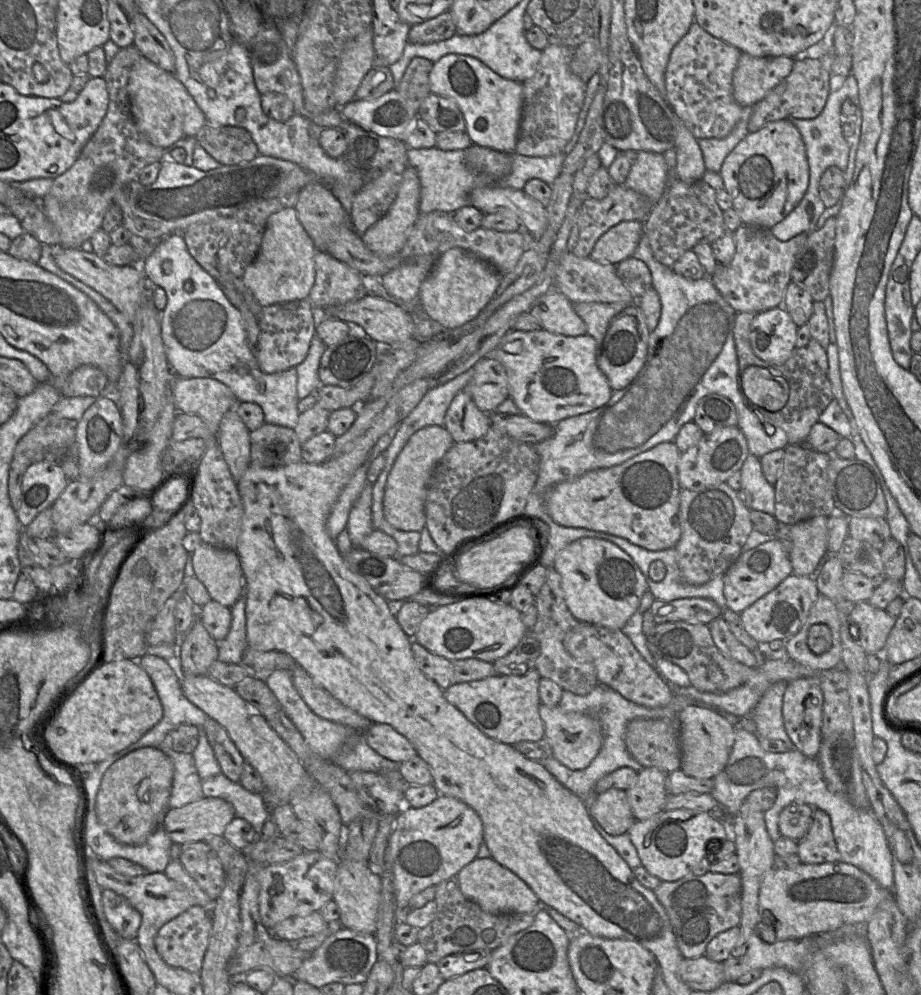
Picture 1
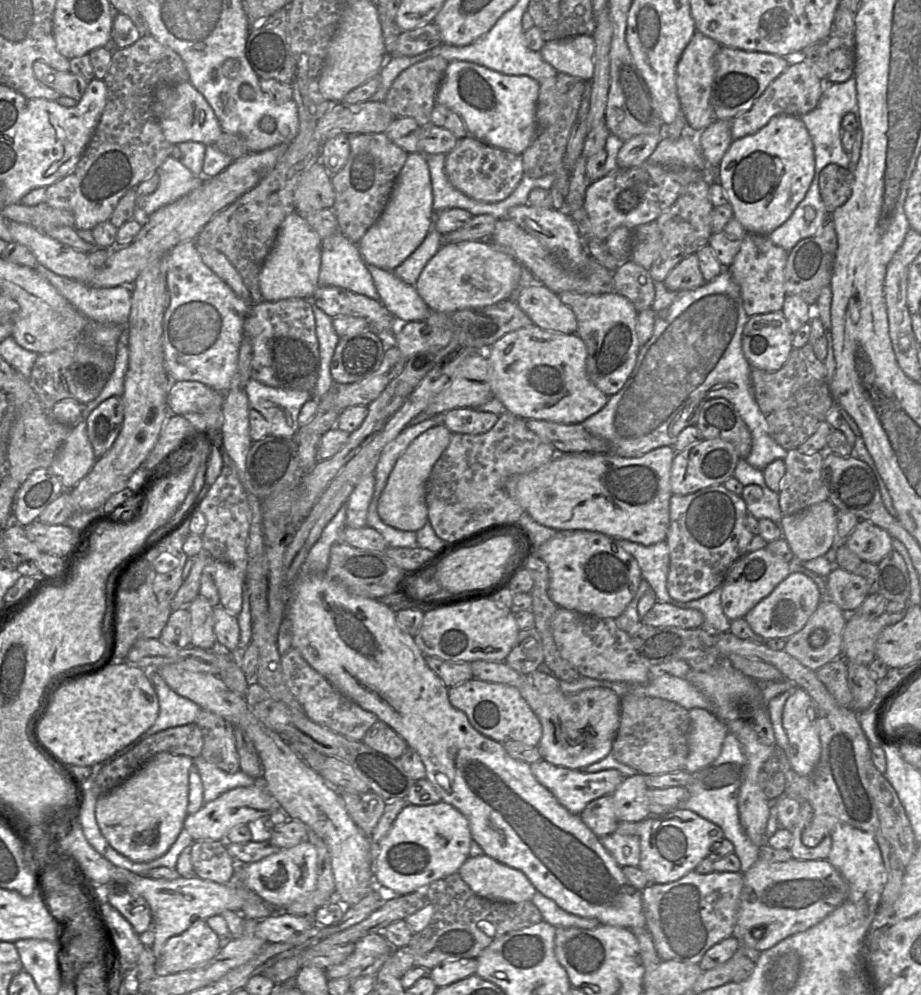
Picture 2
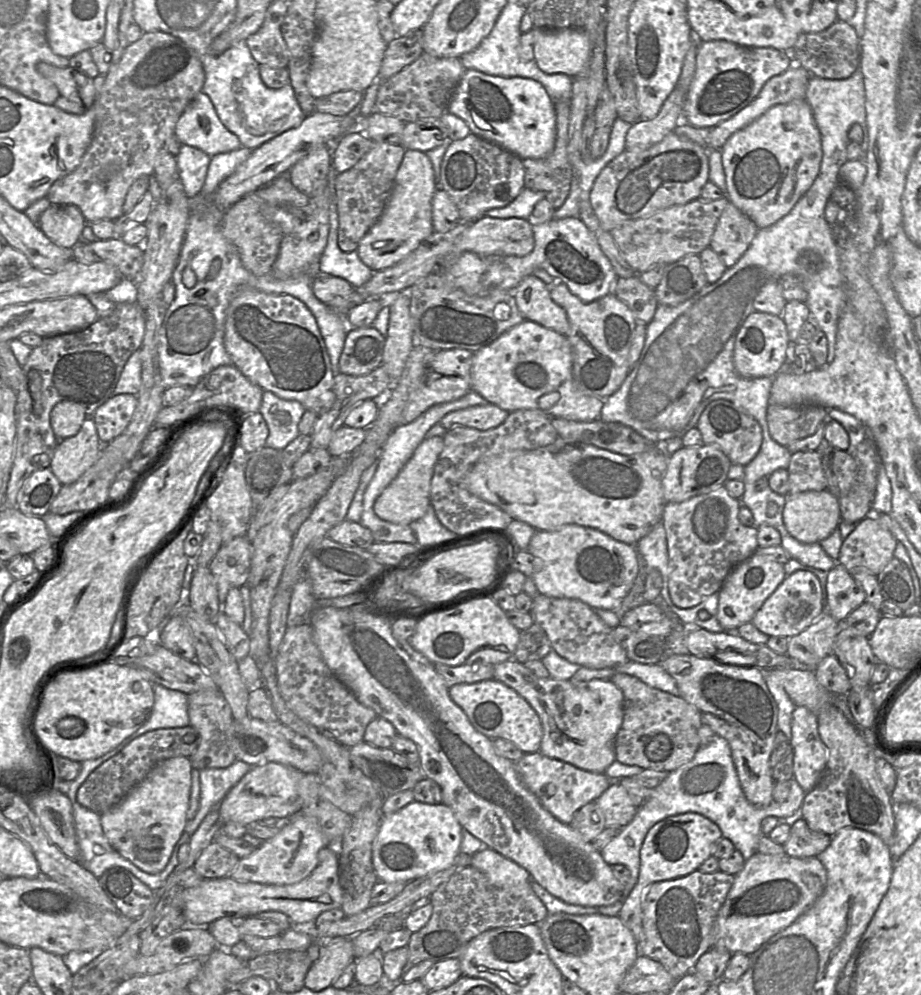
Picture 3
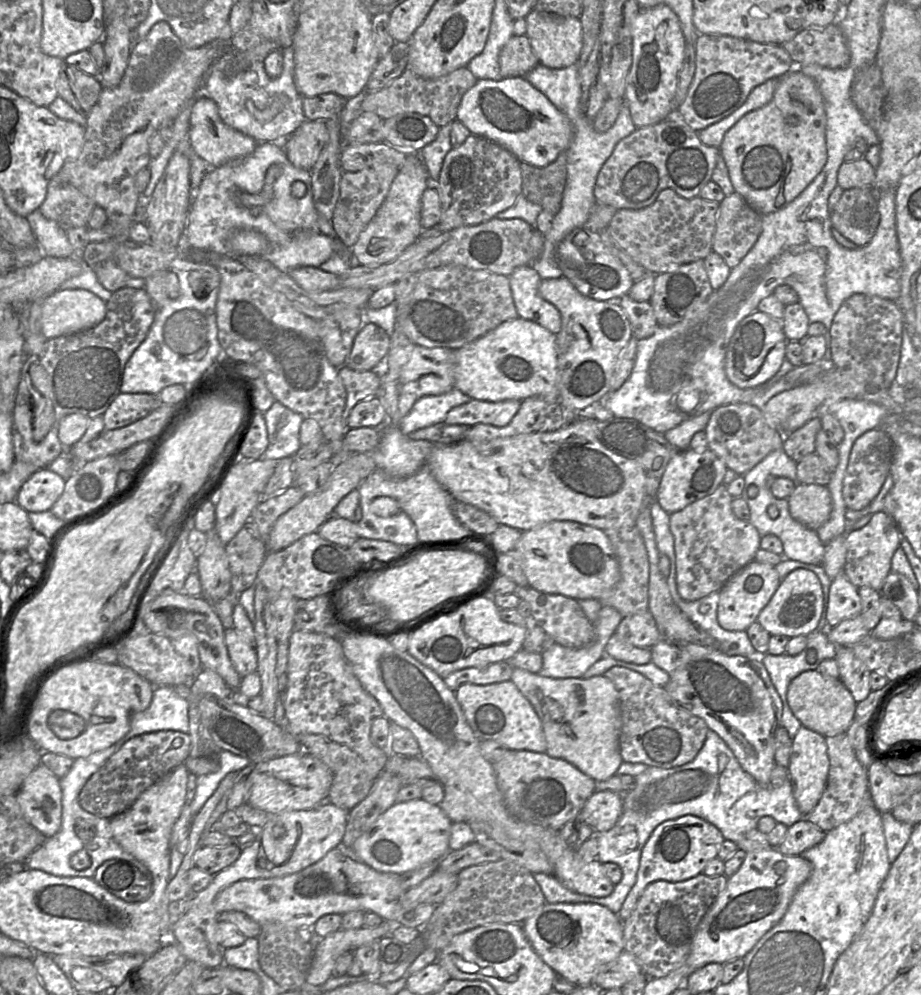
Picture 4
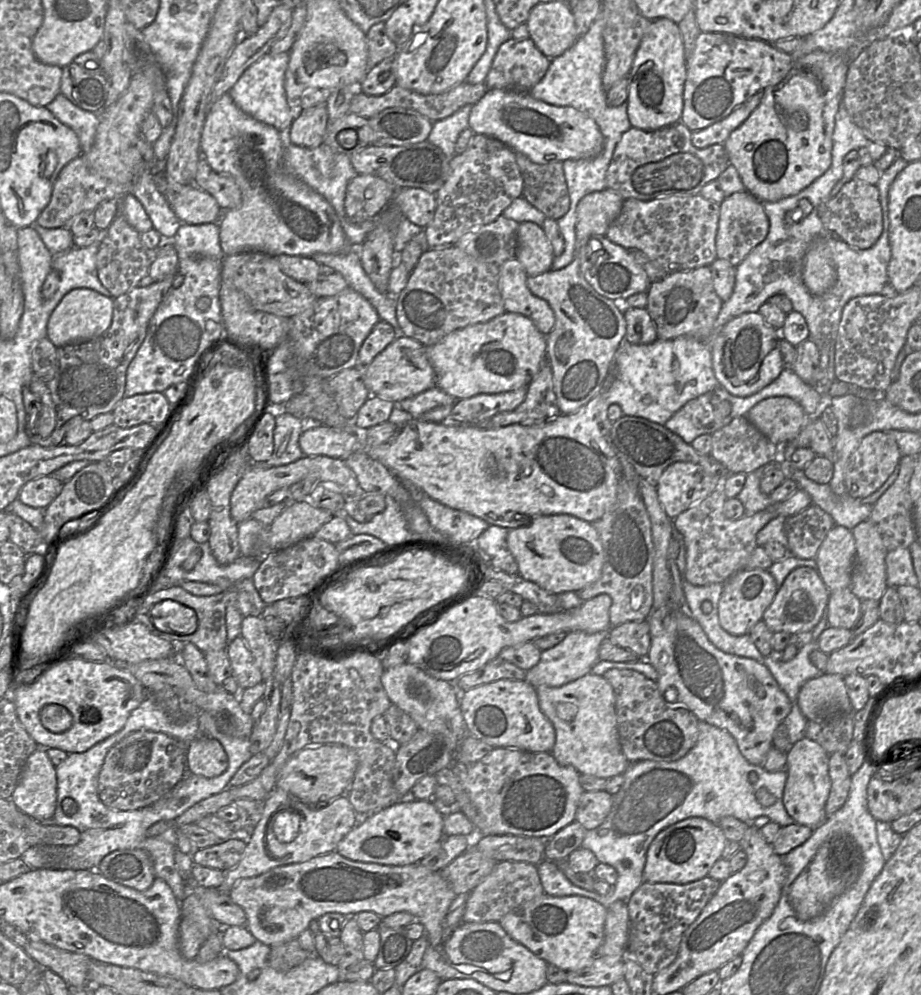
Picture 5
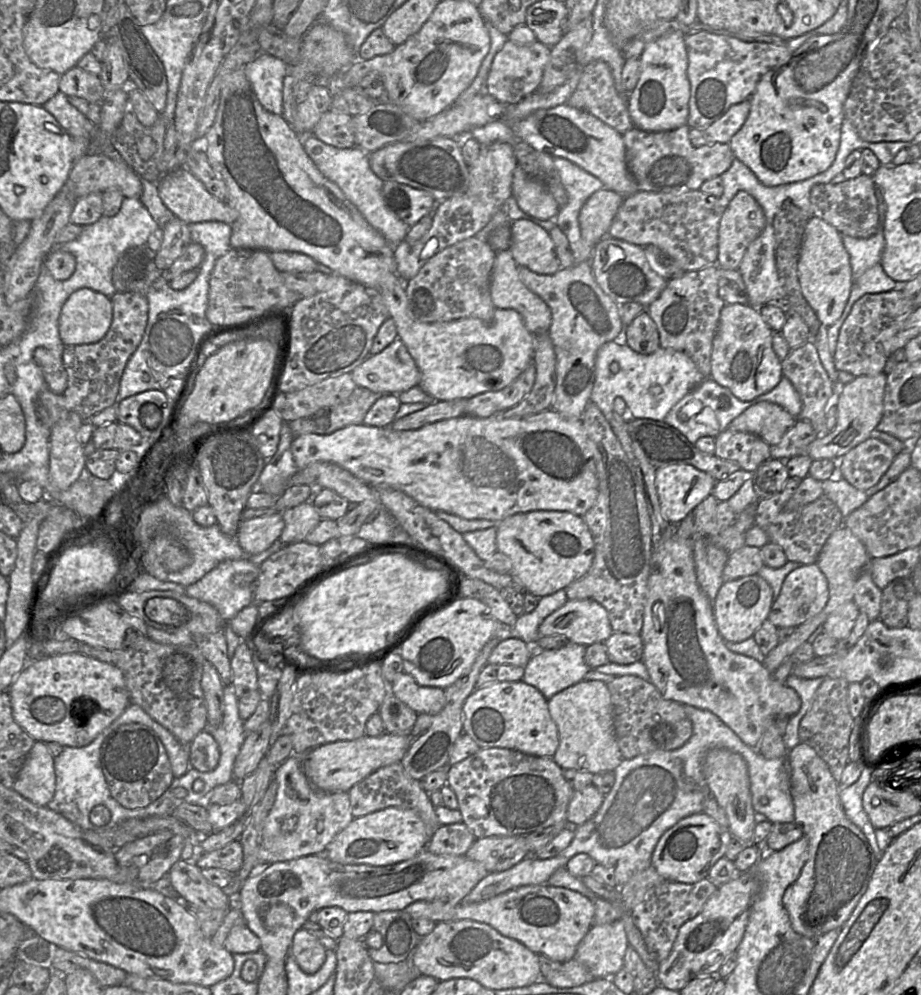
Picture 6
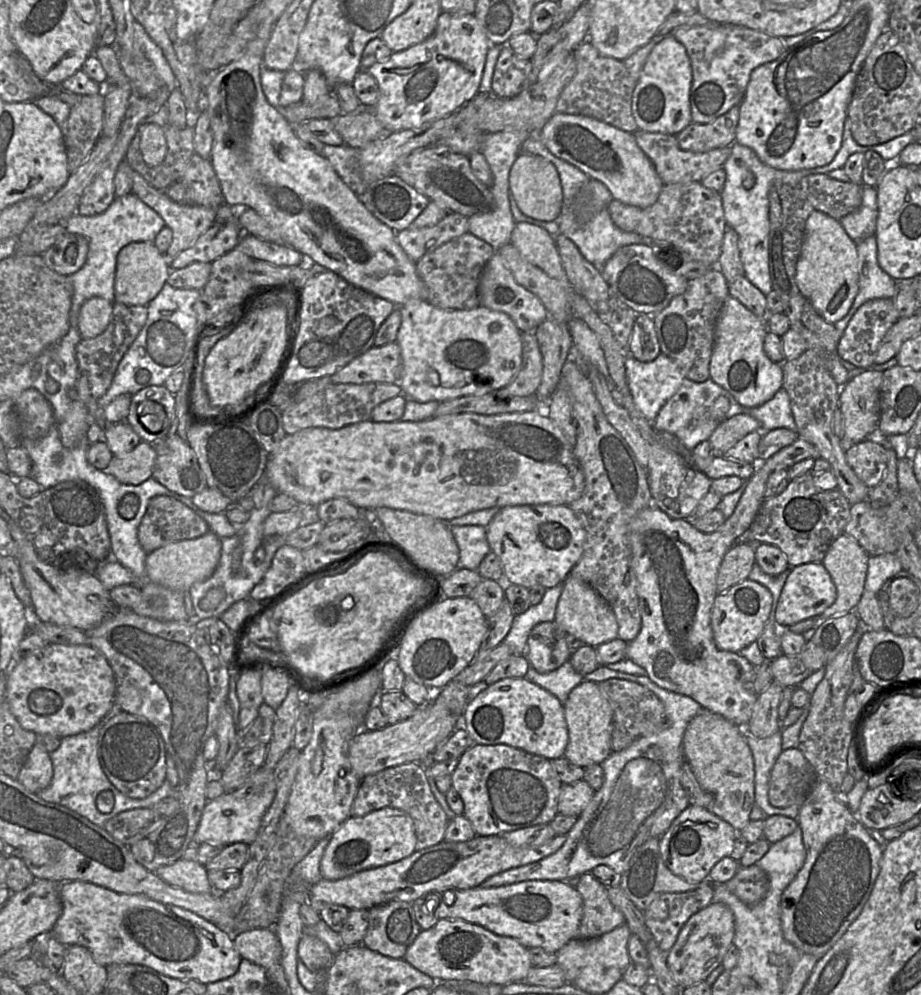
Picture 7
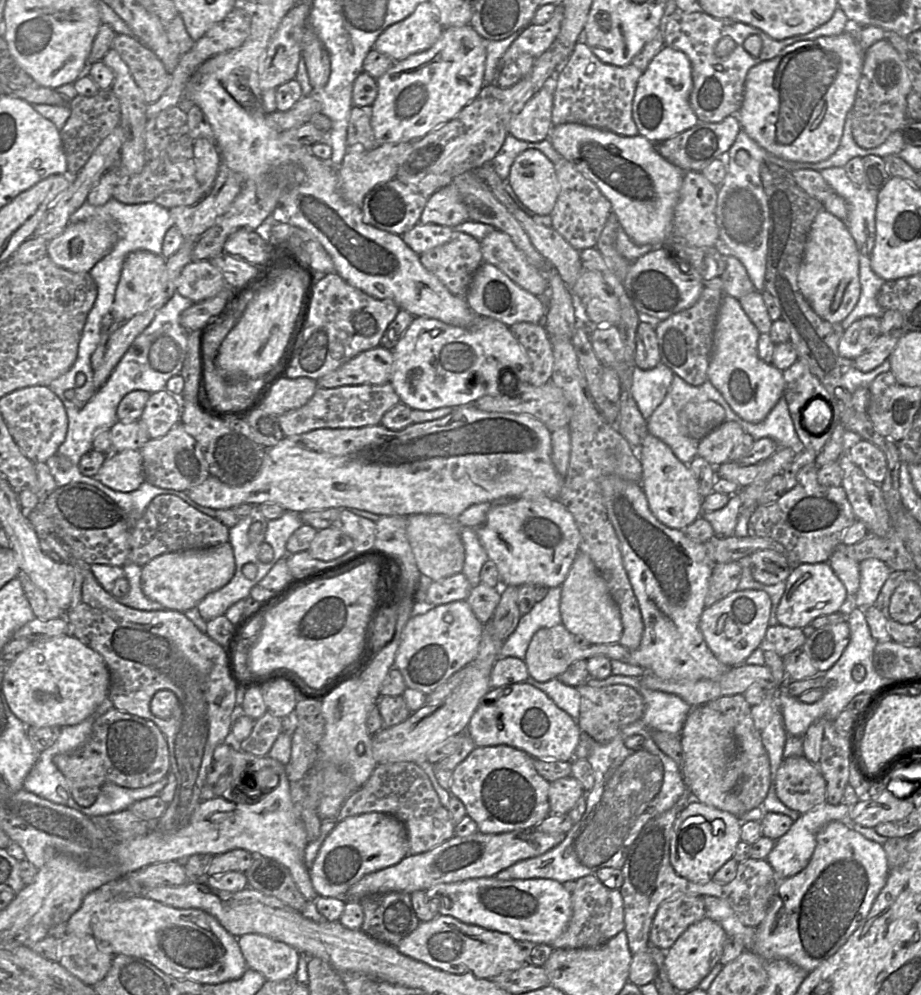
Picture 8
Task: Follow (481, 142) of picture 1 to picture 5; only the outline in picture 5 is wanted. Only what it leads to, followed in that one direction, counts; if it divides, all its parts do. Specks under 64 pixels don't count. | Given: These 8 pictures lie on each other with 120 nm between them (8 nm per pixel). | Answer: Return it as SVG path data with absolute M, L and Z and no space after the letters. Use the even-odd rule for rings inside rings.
M488 89L485 95L473 104L469 116L469 127L476 134L498 139L516 153L522 153L538 164L592 158L602 151L604 144L604 137L597 123L589 115L573 107L556 106L537 100L529 92Z

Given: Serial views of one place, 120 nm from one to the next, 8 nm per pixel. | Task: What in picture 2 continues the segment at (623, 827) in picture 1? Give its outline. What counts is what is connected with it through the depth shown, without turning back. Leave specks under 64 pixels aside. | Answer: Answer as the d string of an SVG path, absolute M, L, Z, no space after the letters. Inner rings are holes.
M606 795L590 802L580 817L599 838L615 833L619 824L612 795Z

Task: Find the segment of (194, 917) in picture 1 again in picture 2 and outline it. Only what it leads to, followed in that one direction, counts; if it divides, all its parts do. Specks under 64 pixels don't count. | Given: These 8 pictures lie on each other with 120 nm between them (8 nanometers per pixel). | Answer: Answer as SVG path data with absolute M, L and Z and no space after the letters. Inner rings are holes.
M196 920L187 930L165 942L160 958L156 959L156 974L162 976L198 967L211 960L223 943L223 939L210 928L206 920Z

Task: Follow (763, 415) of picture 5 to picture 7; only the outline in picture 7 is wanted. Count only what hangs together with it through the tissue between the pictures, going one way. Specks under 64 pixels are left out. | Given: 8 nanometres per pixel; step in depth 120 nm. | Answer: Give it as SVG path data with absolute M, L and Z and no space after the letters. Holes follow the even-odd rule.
M738 414L721 422L709 441L715 451L722 455L754 431L763 431L760 422L748 414Z

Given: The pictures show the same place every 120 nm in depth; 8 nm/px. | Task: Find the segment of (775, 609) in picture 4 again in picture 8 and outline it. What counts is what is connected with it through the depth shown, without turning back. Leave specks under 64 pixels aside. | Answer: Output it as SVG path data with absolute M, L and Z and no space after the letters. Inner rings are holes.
M828 562L794 565L786 580L776 619L780 625L803 629L817 617L841 611L845 605L846 595L845 586Z

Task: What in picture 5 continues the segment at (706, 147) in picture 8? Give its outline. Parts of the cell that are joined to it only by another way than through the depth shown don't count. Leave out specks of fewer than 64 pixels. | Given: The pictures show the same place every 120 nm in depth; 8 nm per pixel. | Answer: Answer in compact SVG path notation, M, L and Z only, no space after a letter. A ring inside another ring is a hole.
M760 91L734 109L724 119L706 128L693 131L692 144L697 148L705 148L714 144L724 144L729 135L758 107L762 97L763 91Z

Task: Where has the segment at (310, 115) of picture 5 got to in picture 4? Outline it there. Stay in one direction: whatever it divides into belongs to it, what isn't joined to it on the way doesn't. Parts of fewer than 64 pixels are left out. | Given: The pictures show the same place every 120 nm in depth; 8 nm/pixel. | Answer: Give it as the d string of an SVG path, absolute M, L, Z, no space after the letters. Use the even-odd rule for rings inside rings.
M305 120L287 138L284 150L295 167L311 170L328 139L324 120Z

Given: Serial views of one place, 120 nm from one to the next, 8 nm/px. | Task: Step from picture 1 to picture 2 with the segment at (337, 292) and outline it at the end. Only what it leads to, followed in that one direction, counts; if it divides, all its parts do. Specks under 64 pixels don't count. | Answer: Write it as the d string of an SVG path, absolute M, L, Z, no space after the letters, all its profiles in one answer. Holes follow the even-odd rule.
M341 231L322 240L318 285L341 287L380 301L380 296L374 285L373 278L366 267L358 245L352 243Z

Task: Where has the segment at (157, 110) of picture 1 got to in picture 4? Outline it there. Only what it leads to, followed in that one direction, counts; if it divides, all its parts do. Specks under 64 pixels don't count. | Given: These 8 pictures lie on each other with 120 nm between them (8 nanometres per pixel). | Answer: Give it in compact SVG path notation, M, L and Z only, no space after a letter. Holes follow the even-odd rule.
M204 93L193 101L189 120L189 142L191 149L209 167L218 167L228 161L242 159L250 155L258 144L252 137L228 126L219 115L217 104Z

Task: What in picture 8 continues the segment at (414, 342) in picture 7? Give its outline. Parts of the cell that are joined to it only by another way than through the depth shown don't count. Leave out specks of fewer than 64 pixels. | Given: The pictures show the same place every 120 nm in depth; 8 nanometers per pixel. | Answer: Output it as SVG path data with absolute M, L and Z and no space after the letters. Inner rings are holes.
M414 317L404 334L400 337L397 344L393 347L393 349L389 350L392 351L393 355L392 372L389 382L392 384L395 392L398 394L400 402L408 405L411 409L428 411L446 406L458 407L461 405L471 404L485 395L502 394L503 386L501 386L501 378L504 376L506 370L511 370L509 371L511 373L508 377L505 377L505 390L513 390L516 386L529 385L529 379L532 371L531 363L526 352L524 351L520 343L517 341L517 339L512 335L509 327L503 324L502 322L488 317L478 317L475 324L469 328L448 325L434 318ZM512 379L516 379L517 381L517 384L515 386L512 386Z

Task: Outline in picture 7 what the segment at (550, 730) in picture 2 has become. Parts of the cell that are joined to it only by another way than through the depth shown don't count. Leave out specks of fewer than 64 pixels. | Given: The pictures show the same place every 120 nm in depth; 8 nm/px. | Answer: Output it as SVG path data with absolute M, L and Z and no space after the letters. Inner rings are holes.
M584 680L570 692L563 707L569 733L569 742L563 757L582 768L602 764L613 752L613 711L601 693L599 684Z

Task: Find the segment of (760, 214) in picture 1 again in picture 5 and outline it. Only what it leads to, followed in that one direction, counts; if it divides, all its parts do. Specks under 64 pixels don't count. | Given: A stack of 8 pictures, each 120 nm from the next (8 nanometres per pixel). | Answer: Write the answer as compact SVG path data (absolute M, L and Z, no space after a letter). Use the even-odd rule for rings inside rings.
M816 50L794 59L784 79L763 90L758 107L724 142L729 162L737 169L746 191L760 201L776 202L799 193L828 170L836 114L842 104L850 62L841 53Z

